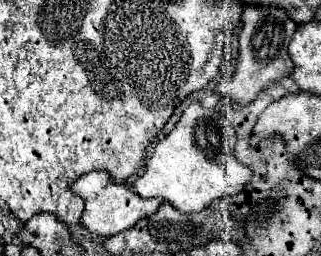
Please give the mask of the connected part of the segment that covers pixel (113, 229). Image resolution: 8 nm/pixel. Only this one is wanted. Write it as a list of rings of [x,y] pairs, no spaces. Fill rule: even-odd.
[[[108,171],[86,173],[80,179],[76,179],[72,189],[76,191],[76,195],[80,195],[86,201],[82,225],[102,237],[110,237],[110,235],[116,235],[120,231],[130,229],[140,219],[156,213],[158,207],[162,205],[162,199],[142,199],[132,187],[128,187],[124,183],[114,183],[114,179],[110,177]]]

